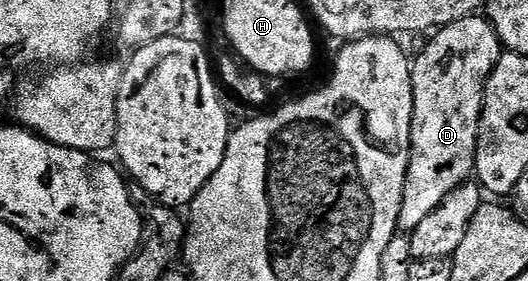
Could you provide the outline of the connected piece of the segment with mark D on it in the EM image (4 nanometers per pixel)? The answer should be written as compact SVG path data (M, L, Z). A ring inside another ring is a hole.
M483 16L457 20L453 24L443 27L441 30L434 31L433 37L435 37L435 39L433 39L419 55L414 55L411 64L411 87L413 88L411 155L409 156L409 164L407 165L405 188L403 189L401 212L399 213L399 230L403 232L420 229L420 227L423 226L425 216L429 216L429 212L433 212L433 208L437 208L437 204L441 204L441 200L445 200L445 196L449 196L449 192L453 192L453 188L457 188L460 184L468 181L468 179L474 175L475 153L477 152L477 140L479 139L479 121L481 120L481 112L483 111L483 93L487 87L487 78L493 72L493 68L499 63L499 55L501 53L501 43L497 36L497 32L491 27L491 23L487 21L486 17Z

